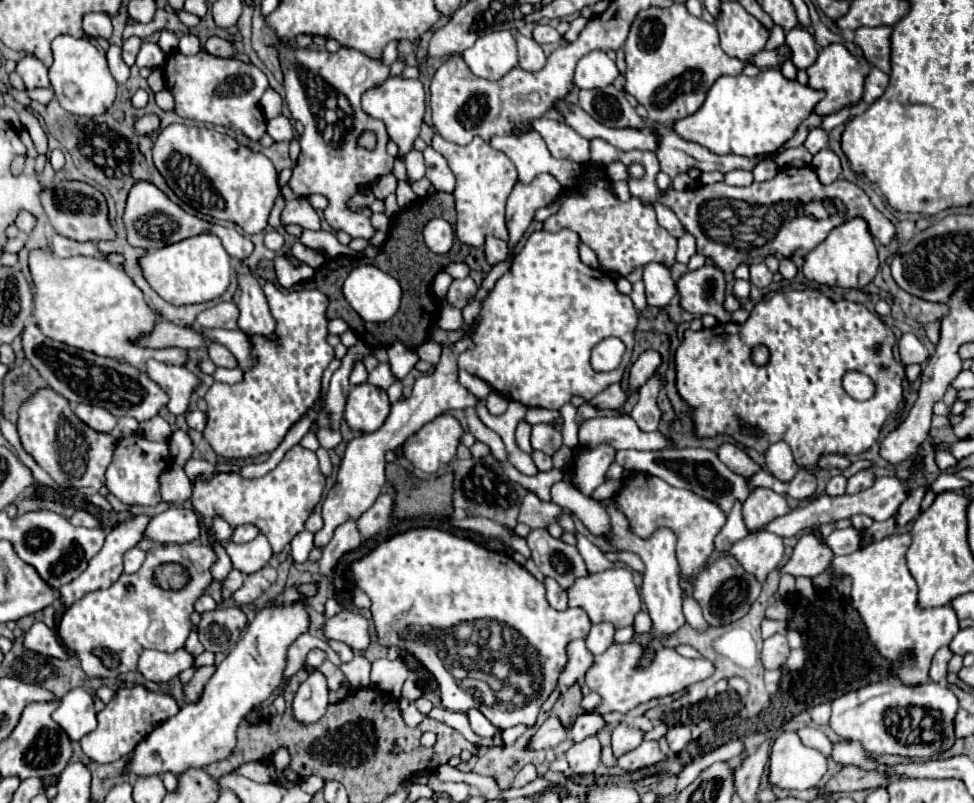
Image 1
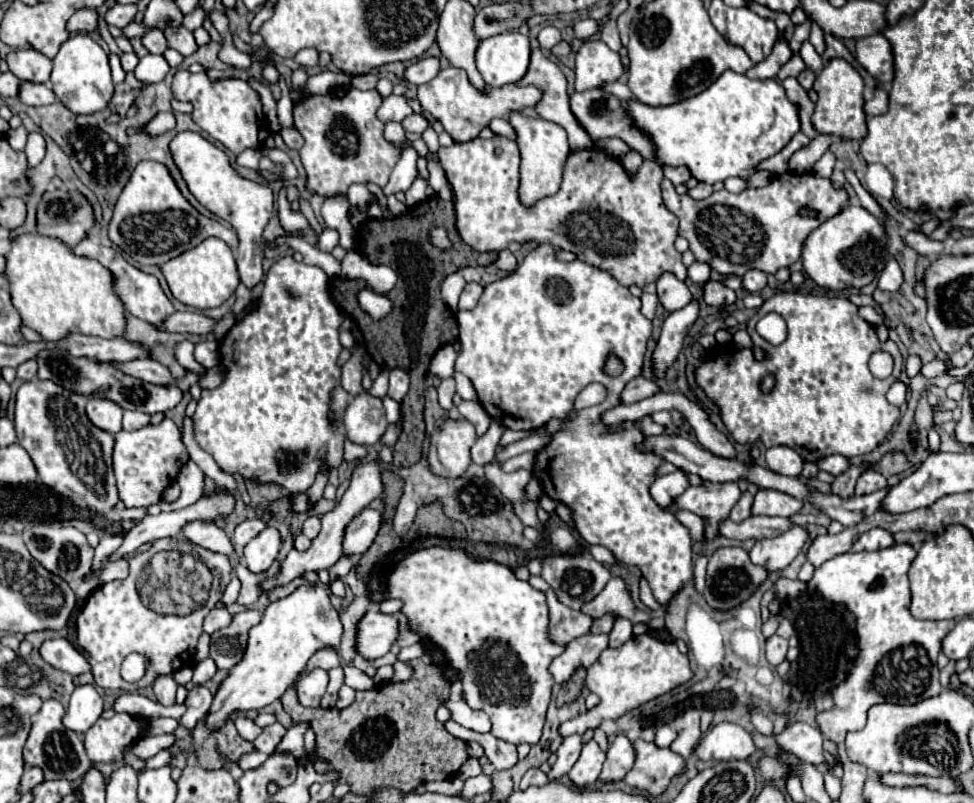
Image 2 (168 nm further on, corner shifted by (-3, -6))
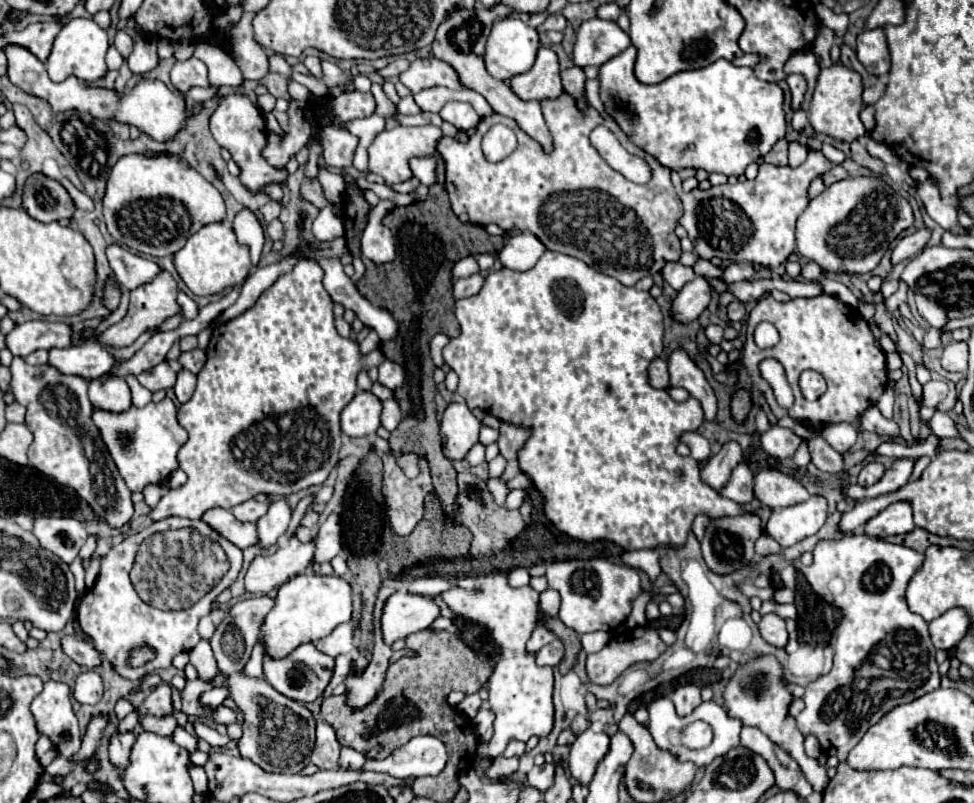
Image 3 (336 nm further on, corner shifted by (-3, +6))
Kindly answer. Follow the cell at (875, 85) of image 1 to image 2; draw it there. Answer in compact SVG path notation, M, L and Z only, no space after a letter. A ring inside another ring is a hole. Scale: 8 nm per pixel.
M878 85L872 91L870 99L866 99L864 111L866 111L866 115L872 117L872 115L882 115L886 109L888 109L888 91L882 85Z

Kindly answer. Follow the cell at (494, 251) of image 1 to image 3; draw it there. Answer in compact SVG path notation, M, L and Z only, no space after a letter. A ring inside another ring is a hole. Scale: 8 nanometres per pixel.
M518 233L508 237L506 245L498 253L498 259L504 267L512 271L528 271L544 253L544 245L532 233Z

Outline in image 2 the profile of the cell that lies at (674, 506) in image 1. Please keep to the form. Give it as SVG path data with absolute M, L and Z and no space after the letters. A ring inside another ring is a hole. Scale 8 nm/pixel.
M708 483L702 487L688 487L680 497L674 499L664 511L678 513L690 511L704 521L704 541L714 541L720 535L720 523L726 521L730 509L740 499L742 491L736 483Z

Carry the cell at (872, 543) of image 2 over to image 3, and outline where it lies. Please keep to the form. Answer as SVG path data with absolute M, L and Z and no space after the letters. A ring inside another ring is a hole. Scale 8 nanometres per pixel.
M894 501L878 515L874 515L866 525L864 533L870 537L888 537L888 535L904 535L914 531L912 521L912 505L910 501Z

